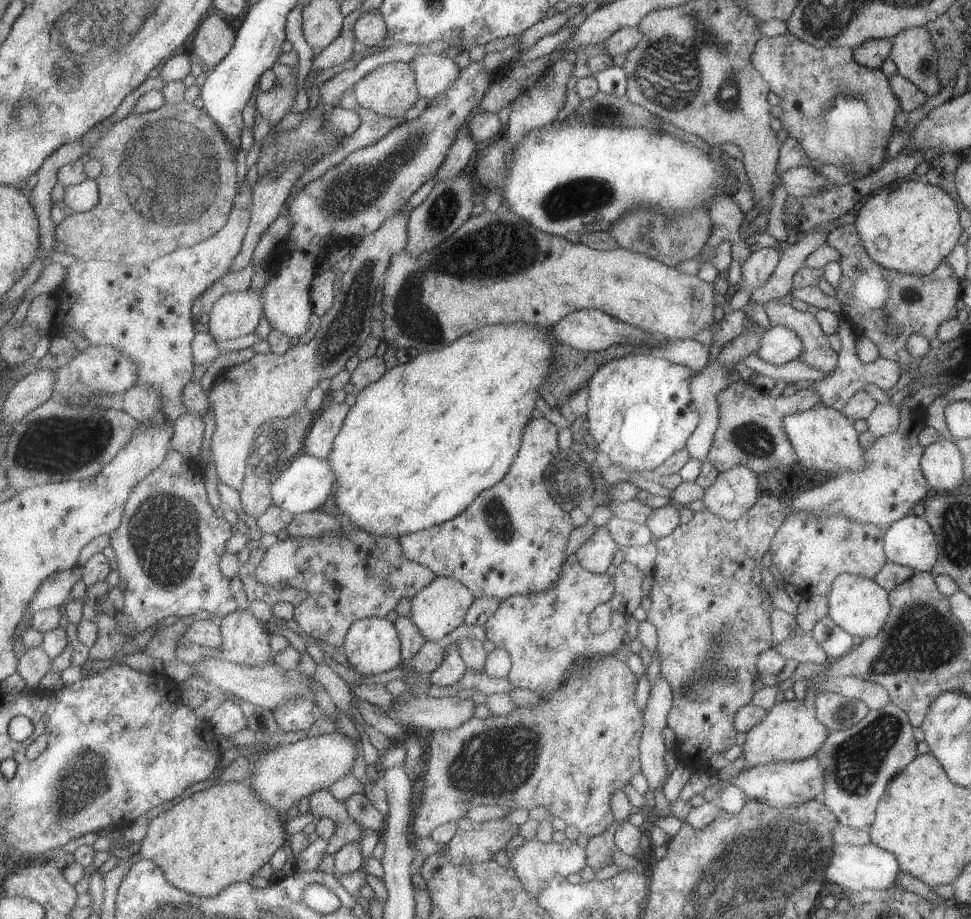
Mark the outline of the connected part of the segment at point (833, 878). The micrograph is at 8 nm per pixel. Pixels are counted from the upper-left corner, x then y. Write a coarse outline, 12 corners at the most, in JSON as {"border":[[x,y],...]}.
{"border":[[834,843],[827,882],[845,892],[896,884],[897,859],[869,843]]}

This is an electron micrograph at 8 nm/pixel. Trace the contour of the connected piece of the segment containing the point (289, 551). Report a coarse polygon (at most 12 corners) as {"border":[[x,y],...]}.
{"border":[[289,535],[256,570],[307,591],[305,635],[343,648],[438,574],[400,536]]}

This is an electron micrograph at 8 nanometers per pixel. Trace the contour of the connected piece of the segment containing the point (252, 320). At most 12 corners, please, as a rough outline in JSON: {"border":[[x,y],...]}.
{"border":[[263,289],[222,296],[207,324],[216,340],[255,333]]}

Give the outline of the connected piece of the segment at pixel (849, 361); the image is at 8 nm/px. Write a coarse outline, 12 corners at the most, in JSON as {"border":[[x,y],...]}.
{"border":[[840,316],[835,368],[811,389],[841,413],[851,395],[873,383],[883,391],[900,368],[881,357],[861,362],[852,325]]}

